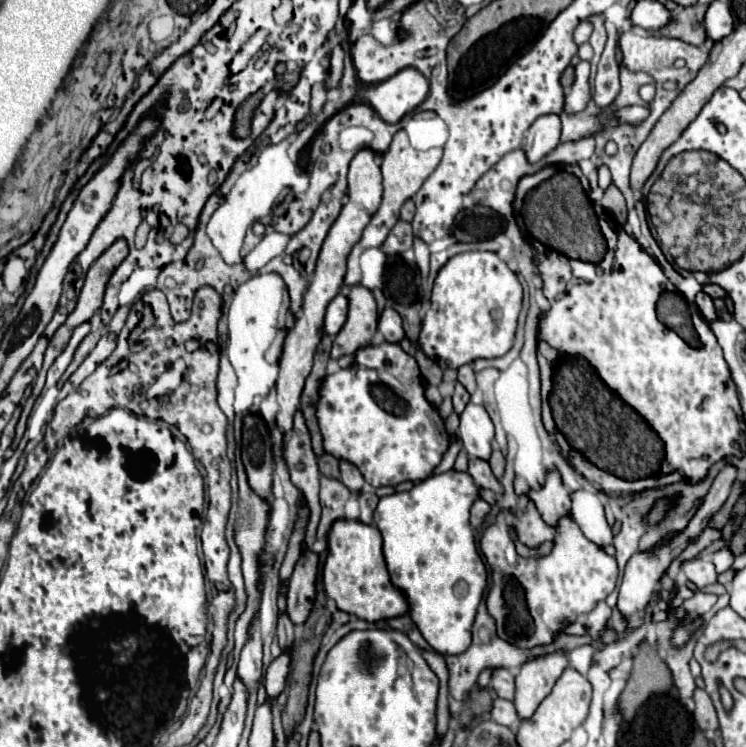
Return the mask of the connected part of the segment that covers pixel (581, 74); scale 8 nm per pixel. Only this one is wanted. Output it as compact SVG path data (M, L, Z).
M580 62L576 66L576 82L572 84L572 90L564 98L564 108L568 112L582 110L586 106L586 102L590 100L588 76L590 76L590 62Z

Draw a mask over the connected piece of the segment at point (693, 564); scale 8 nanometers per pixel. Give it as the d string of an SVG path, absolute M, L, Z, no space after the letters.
M696 558L696 560L688 560L682 564L682 570L684 574L698 586L698 588L704 588L708 584L714 584L716 582L716 568L710 560L704 560L704 558Z

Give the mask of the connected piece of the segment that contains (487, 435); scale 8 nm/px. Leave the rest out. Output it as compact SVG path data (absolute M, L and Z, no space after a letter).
M468 404L466 410L460 414L460 428L458 436L462 438L468 456L476 456L482 460L490 458L492 440L494 440L494 424L480 404Z

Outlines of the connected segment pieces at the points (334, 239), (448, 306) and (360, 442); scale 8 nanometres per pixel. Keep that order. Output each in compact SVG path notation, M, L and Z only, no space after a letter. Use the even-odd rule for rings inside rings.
M362 148L360 152L356 152L356 156L350 162L350 172L348 172L348 200L340 212L340 216L336 218L336 222L332 224L326 242L322 246L322 252L318 256L318 264L314 270L314 276L310 280L308 292L304 296L304 304L302 310L296 316L296 324L294 328L288 330L284 346L282 346L282 356L280 356L280 374L276 380L276 398L278 398L278 414L276 414L276 424L278 428L288 434L292 430L292 418L298 410L298 402L300 402L300 394L304 388L304 380L312 370L312 358L316 352L316 346L320 342L320 338L324 336L322 330L322 320L324 320L324 312L328 302L338 294L340 284L344 280L346 274L346 256L352 250L352 246L360 240L362 230L368 226L372 214L378 210L382 200L382 174L380 174L380 164L376 160L376 154L370 148Z
M464 252L450 258L434 280L430 302L436 308L430 308L422 320L418 344L442 370L456 370L478 358L498 358L512 348L522 308L522 286L494 252Z
M386 340L358 348L354 362L348 368L322 378L316 418L324 450L338 460L354 464L364 480L374 488L428 478L450 446L450 436L442 416L426 400L424 380L416 358L406 354L398 344ZM378 370L394 376L398 386L382 382Z

